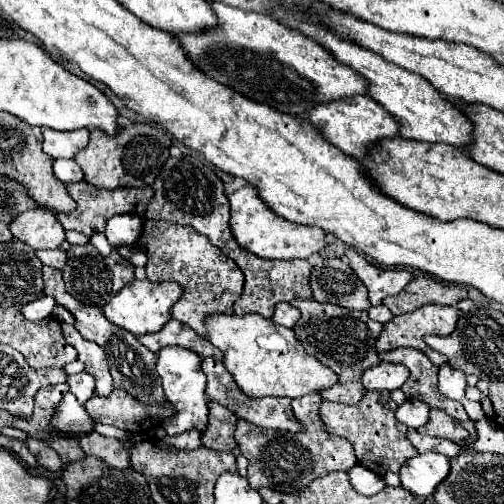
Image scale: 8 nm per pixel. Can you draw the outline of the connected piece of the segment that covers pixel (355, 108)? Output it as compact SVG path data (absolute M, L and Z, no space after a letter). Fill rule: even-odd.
M353 95L329 103L319 103L315 105L309 113L307 119L311 125L317 127L317 131L335 147L339 147L343 153L353 155L353 157L365 157L369 151L369 145L385 139L399 135L397 133L397 121L381 107L377 105L371 97L367 95Z

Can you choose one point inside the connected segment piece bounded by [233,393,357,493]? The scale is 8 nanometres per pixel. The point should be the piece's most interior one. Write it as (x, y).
(288, 462)

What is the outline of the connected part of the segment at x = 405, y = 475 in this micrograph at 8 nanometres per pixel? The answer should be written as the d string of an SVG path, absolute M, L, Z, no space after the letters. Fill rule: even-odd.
M423 453L405 461L399 471L401 485L417 497L431 497L437 485L449 475L449 459L439 453Z

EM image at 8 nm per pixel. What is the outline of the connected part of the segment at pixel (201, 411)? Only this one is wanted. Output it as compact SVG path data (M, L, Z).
M171 345L159 351L159 361L157 361L157 375L163 379L163 389L165 389L165 397L167 401L171 401L177 409L175 417L165 419L161 423L161 427L165 429L165 435L179 435L183 431L191 431L191 429L199 429L205 431L207 429L207 399L205 399L205 373L201 371L201 357L197 353L193 353L191 349L179 347L179 345Z

